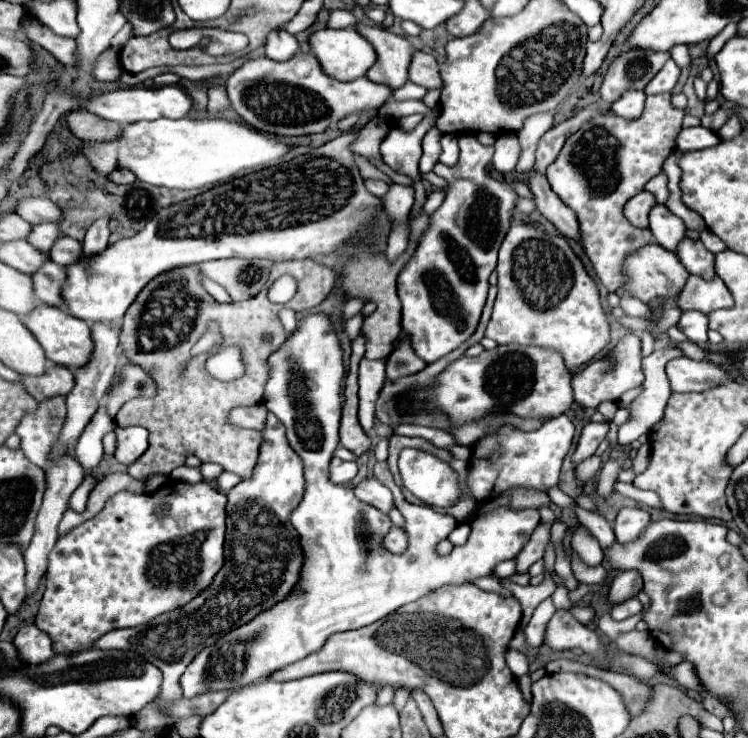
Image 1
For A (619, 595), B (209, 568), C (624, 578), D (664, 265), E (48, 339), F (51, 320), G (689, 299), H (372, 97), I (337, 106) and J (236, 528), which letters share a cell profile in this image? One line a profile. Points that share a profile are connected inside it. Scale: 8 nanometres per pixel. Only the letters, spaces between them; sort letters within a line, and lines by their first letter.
A C
B
D
E F
G
H I
J

